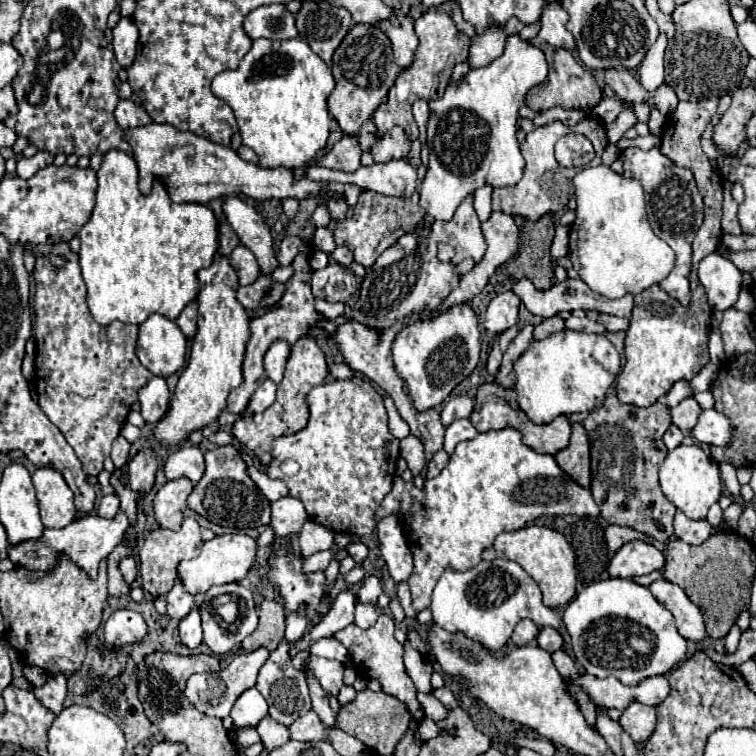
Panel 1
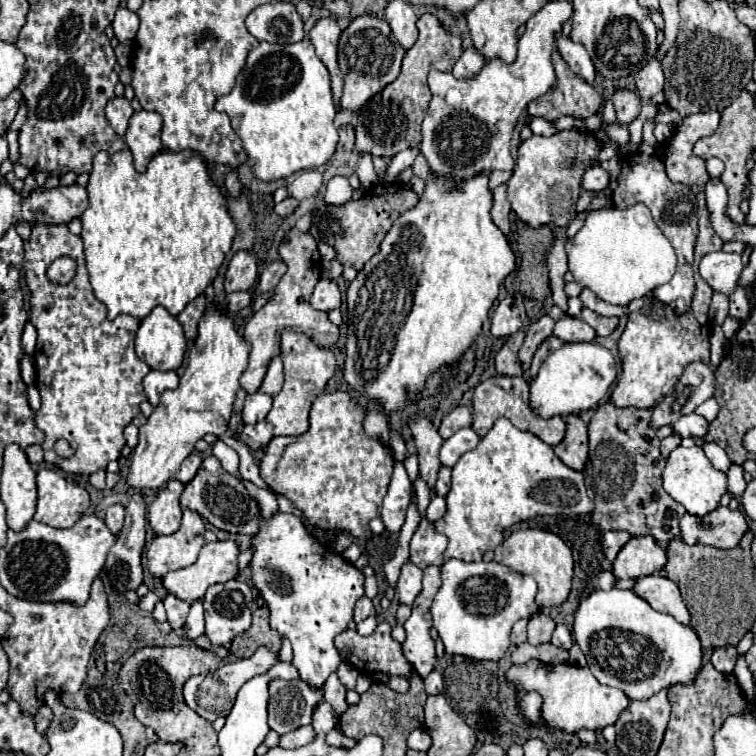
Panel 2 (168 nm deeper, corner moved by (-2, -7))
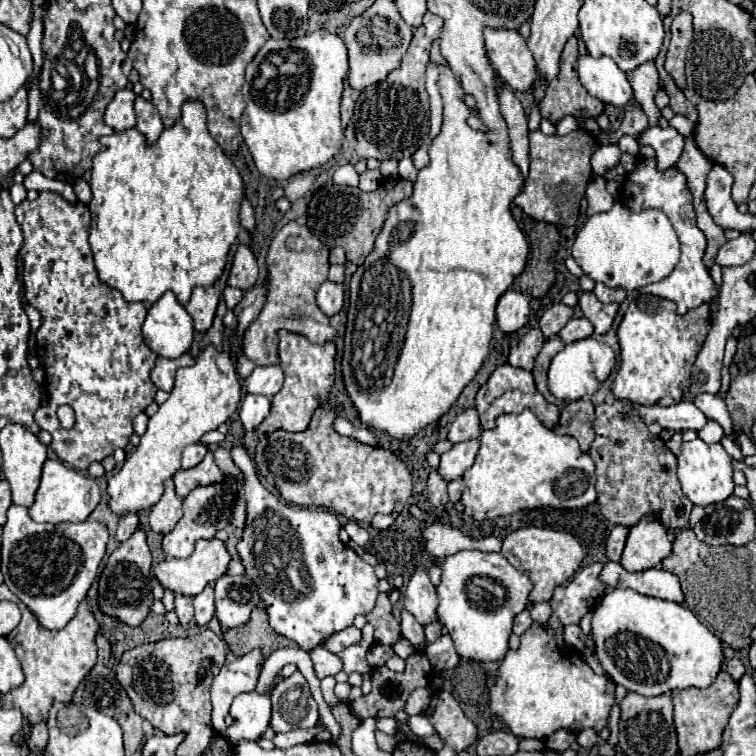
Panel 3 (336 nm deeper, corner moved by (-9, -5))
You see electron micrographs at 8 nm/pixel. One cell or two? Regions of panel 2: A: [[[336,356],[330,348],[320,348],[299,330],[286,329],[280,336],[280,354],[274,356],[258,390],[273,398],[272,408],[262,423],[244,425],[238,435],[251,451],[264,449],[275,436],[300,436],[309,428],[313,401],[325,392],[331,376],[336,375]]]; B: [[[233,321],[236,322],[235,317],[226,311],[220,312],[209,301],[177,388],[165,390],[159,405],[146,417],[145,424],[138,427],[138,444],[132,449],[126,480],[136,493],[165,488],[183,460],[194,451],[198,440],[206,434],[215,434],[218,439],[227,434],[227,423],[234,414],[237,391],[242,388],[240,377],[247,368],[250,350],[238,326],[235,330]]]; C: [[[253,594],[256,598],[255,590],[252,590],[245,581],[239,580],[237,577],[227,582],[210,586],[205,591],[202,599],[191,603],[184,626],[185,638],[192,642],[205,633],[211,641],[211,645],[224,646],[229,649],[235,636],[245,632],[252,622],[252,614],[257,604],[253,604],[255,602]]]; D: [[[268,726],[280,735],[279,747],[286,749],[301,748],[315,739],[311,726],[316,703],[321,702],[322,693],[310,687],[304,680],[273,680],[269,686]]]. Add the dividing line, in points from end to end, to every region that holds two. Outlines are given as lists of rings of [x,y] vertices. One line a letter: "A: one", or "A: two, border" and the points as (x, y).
A: two, border (279, 355), (283, 367), (283, 382), (282, 387), (272, 397)
B: one
C: two, border (202, 599), (204, 616), (205, 632)
D: two, border (310, 725), (301, 725), (280, 735)

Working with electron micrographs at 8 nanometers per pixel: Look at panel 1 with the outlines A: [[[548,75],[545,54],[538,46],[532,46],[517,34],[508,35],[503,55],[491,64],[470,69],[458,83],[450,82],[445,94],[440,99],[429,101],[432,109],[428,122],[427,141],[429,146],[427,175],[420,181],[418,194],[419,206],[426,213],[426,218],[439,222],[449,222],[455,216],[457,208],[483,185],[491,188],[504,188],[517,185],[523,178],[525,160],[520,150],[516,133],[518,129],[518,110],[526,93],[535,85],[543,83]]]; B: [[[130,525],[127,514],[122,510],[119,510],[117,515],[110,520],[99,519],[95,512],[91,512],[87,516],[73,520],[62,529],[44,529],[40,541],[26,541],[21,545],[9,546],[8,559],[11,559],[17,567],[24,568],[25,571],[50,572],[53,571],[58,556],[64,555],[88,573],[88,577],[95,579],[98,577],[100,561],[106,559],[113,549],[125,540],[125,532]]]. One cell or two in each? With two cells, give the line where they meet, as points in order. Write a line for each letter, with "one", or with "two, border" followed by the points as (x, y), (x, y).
A: one
B: one

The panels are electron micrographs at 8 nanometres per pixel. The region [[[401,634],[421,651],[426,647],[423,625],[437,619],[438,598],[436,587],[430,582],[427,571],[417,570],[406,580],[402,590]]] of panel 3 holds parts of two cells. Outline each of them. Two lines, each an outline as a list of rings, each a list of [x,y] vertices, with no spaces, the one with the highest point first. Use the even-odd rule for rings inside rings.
[[[417,570],[409,576],[402,590],[402,596],[404,603],[401,608],[412,613],[421,625],[437,619],[437,591],[430,582],[427,571]]]
[[[401,608],[401,612],[402,618],[400,623],[402,637],[408,640],[417,651],[421,651],[426,647],[423,625],[421,625],[408,610]]]

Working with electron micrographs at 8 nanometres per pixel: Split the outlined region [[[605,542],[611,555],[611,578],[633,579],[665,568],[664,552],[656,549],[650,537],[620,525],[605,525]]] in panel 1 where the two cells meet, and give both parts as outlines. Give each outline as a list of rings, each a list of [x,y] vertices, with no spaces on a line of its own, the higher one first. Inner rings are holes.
[[[608,524],[605,525],[605,542],[607,544],[609,553],[613,554],[621,549],[623,545],[630,543],[630,541],[646,541],[651,543],[650,537],[631,529],[631,527],[623,527],[620,525]]]
[[[630,541],[613,553],[609,562],[611,578],[633,579],[665,568],[664,552],[646,541]]]

